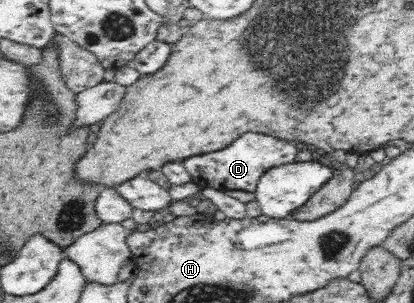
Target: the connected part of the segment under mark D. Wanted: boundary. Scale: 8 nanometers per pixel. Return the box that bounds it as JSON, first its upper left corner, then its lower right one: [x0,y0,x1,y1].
[182,133,298,192]

